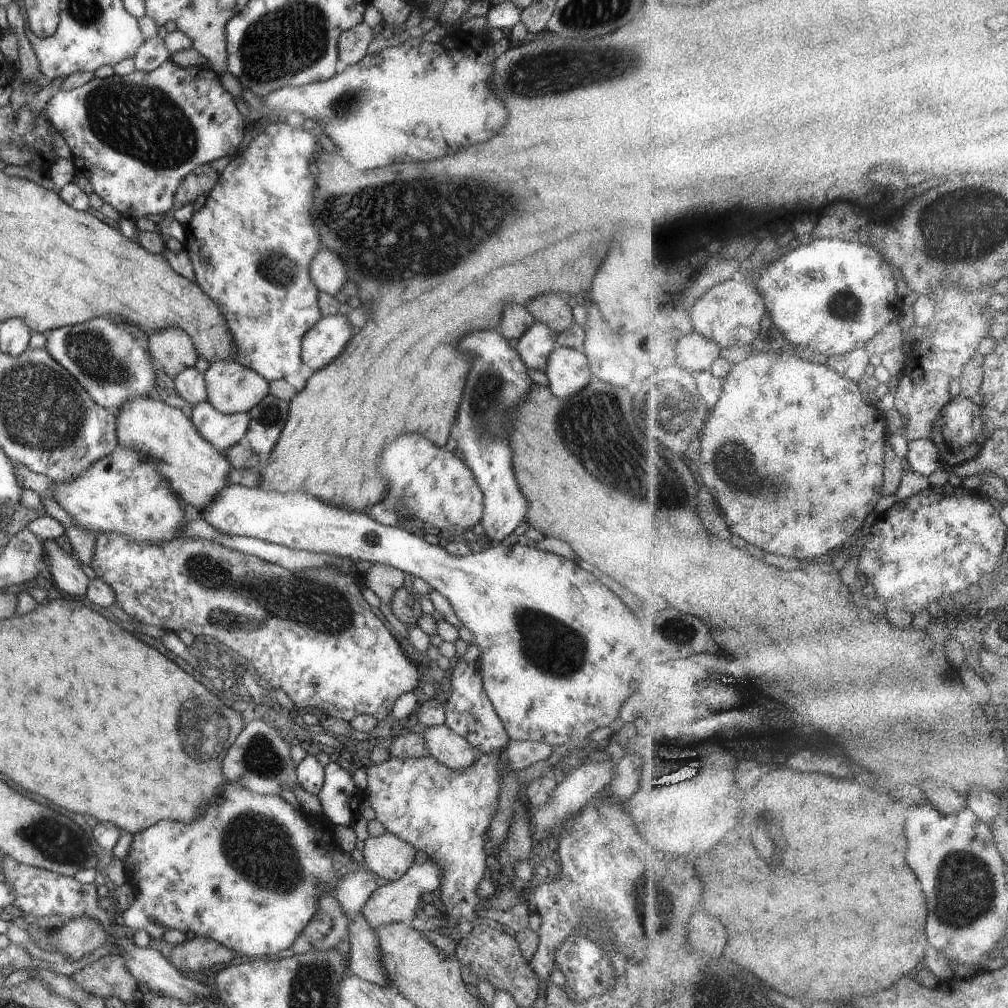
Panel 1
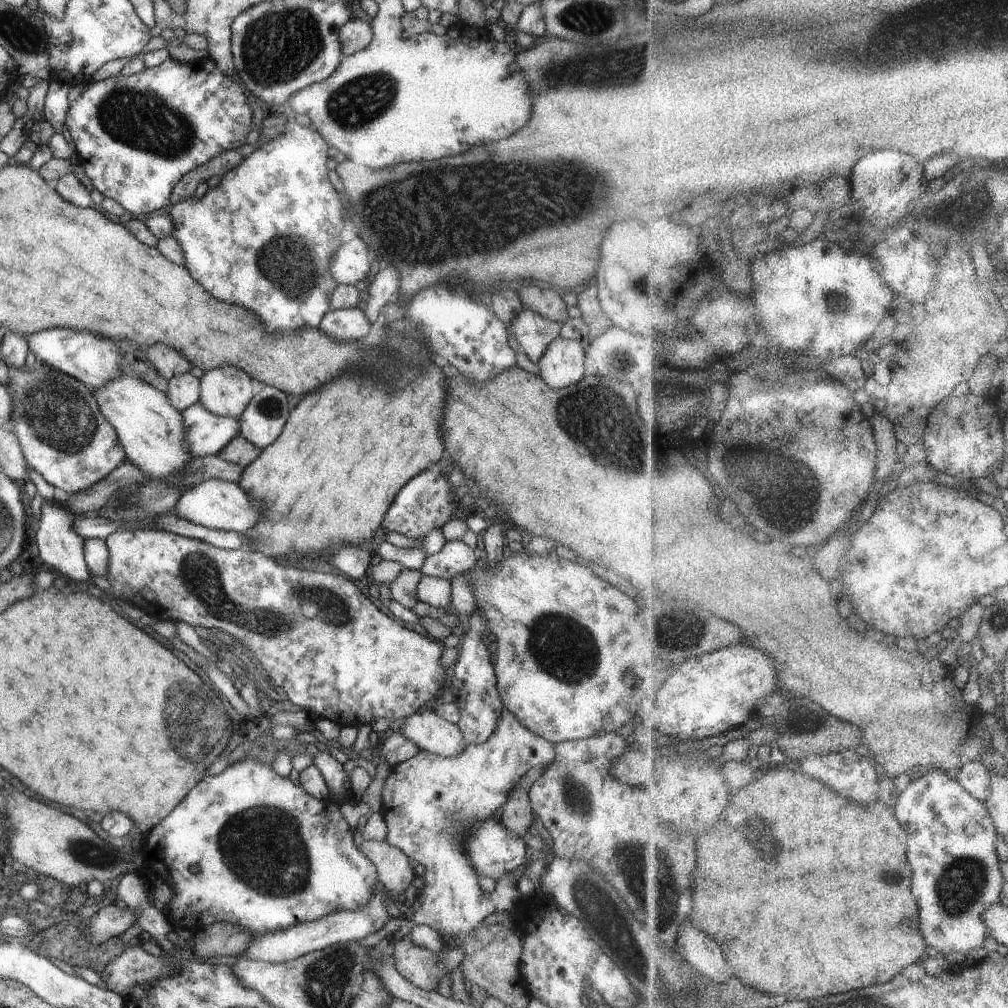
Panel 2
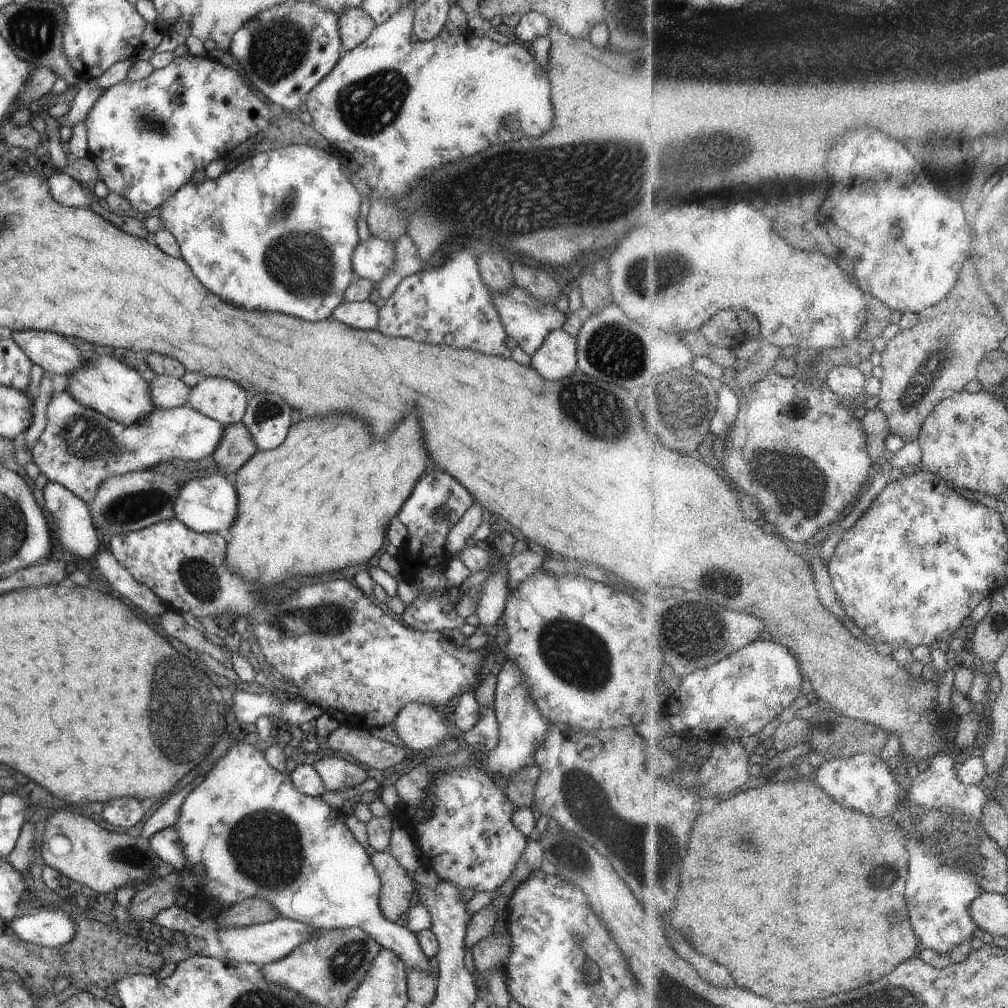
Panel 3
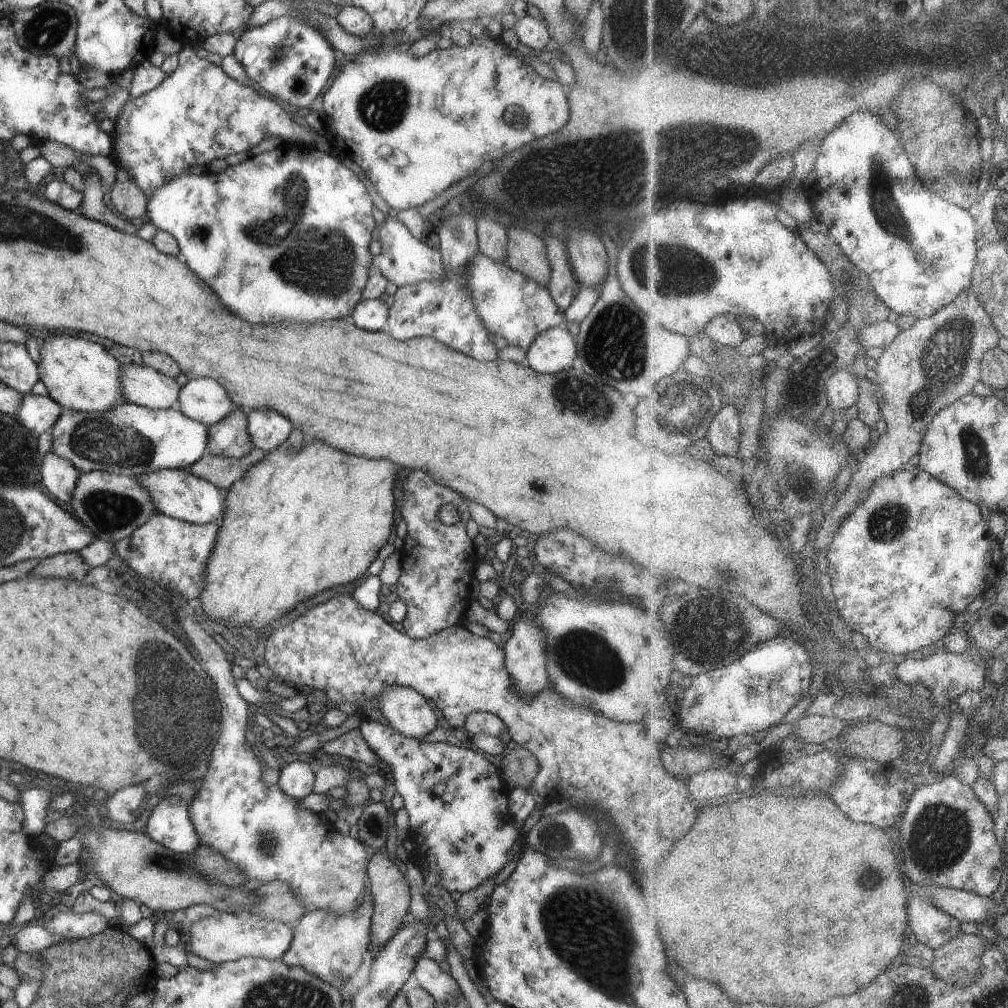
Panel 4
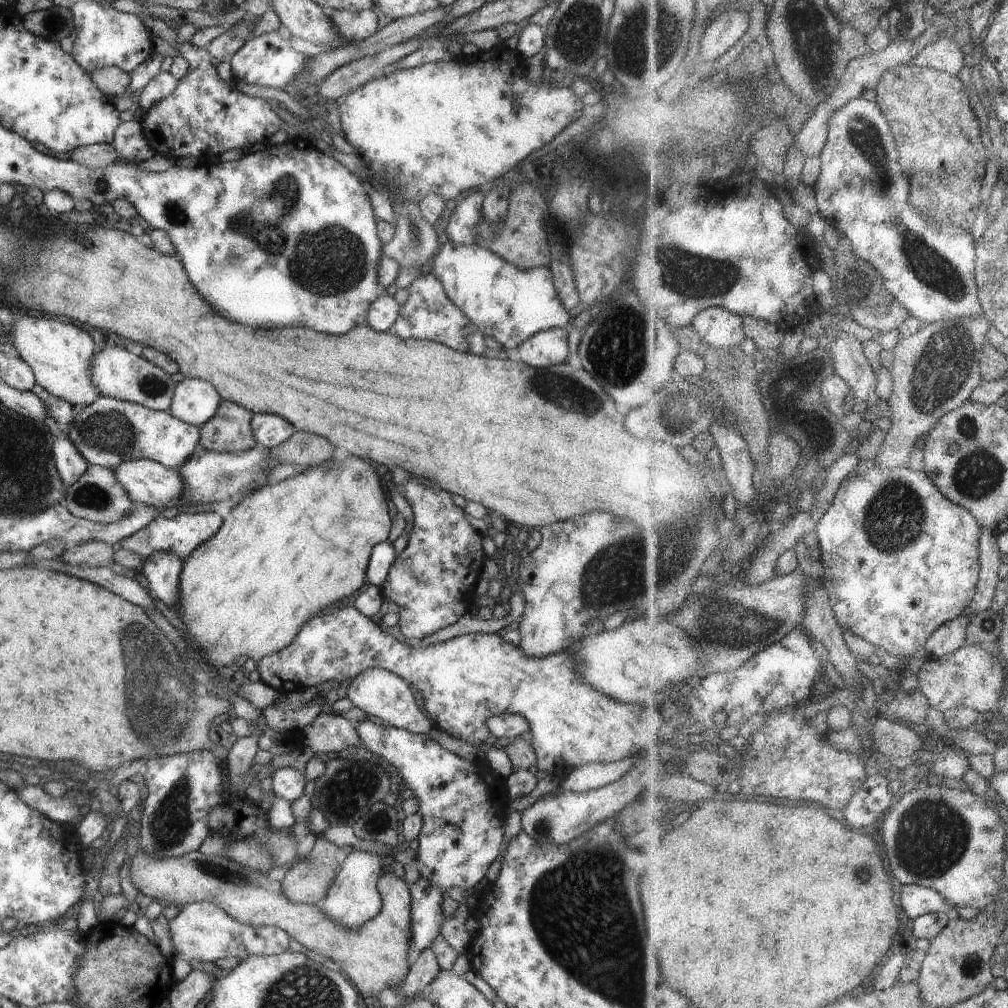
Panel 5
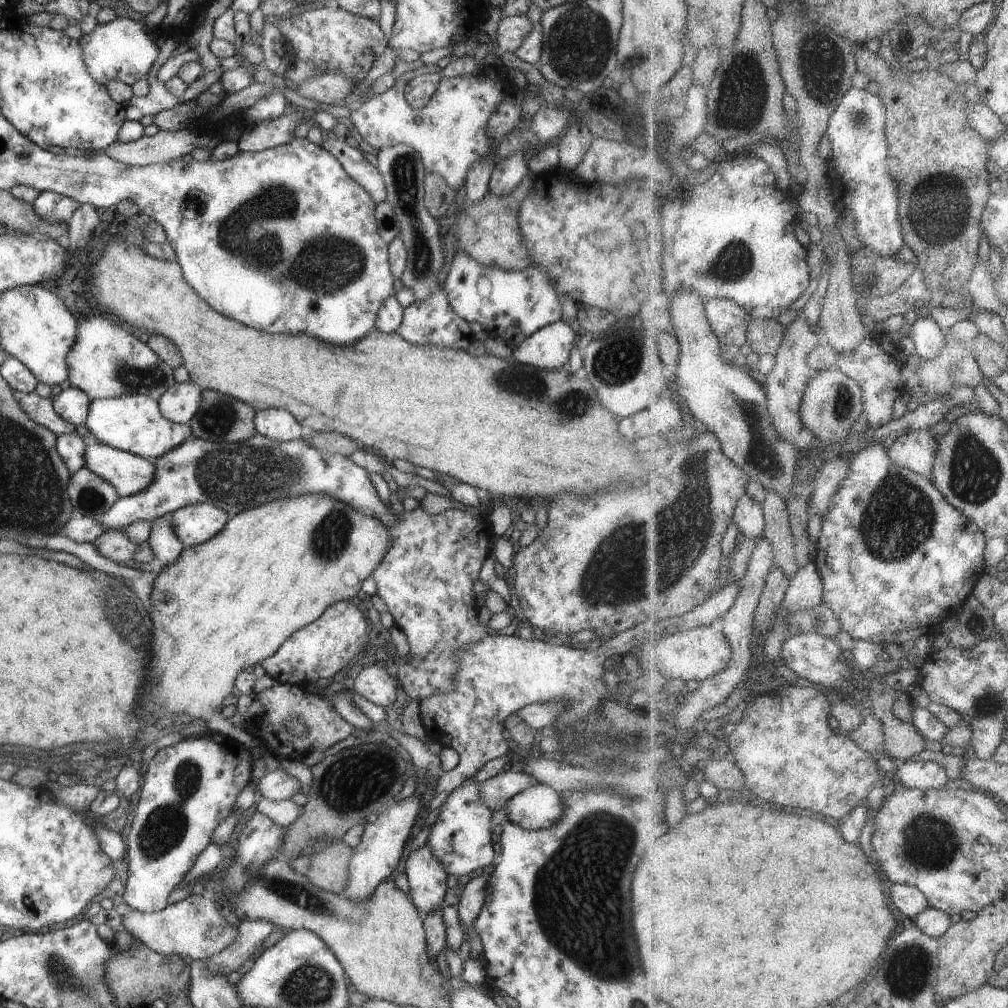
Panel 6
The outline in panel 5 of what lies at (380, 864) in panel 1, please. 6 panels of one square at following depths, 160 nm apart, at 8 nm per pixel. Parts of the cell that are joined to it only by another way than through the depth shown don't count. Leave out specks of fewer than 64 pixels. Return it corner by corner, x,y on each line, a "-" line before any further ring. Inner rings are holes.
137,850
135,856
133,856
128,863
130,882
134,885
138,892
140,891
144,895
150,896
153,900
156,900
162,905
176,906
178,909
181,908
183,905
186,905
187,903
192,903
195,901
205,901
208,903
213,903
214,905
219,906
219,908
222,908
229,916
232,916
237,922
240,922
241,924
251,926
273,925
274,927
280,928
281,930
287,932
295,946
304,949
310,954
313,954
313,956
315,957
317,956
317,958
319,959
321,958
321,960
323,961
329,960
330,962
333,962
338,968
342,968
347,974
348,980
353,984
355,989
362,996
375,997
378,992
381,992
381,990
385,990
385,988
391,988
394,991
397,991
400,987
402,979
407,974
412,959
412,957
408,954
408,951
410,950
410,892
407,889
405,882
397,878
391,871
382,872
382,875
379,877
379,880
376,884
381,901
379,912
373,918
370,918
367,922
364,922
360,927
357,927
356,929
351,929
347,931
347,934
343,934
343,928
341,928
340,924
337,921
328,919
328,916
325,916
325,913
317,905
306,905
303,903
290,901
282,893
282,888
280,887
279,881
269,879
266,873
260,873
259,871
245,868
244,866
241,866
238,862
228,859
227,857
222,857
219,854
205,856
202,852
199,852
197,850
188,852
187,854
181,855
180,857
163,857
161,856
161,854
157,856
157,854
155,853
144,853
141,850

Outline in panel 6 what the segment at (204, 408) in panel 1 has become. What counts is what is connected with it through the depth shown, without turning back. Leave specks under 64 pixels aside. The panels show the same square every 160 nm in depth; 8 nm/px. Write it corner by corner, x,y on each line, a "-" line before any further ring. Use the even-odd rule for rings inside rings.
140,394
90,399
84,426
91,433
91,439
98,443
105,443
134,455
155,459
170,448
183,443
190,435
190,426
187,423
172,423
163,418
158,409
158,402

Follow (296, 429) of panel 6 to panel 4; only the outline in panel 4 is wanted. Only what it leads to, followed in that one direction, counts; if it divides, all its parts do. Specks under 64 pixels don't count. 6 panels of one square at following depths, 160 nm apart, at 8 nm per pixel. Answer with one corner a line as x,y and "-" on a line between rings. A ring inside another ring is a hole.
267,408
246,411
246,420
252,447
266,453
279,447
291,433
289,420

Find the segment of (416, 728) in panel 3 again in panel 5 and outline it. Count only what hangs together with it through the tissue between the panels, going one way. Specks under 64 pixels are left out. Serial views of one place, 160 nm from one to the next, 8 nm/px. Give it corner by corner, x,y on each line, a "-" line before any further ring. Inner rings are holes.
366,668
356,674
346,687
346,697
353,707
391,727
413,734
427,734
432,724
425,714
427,706
418,704
405,680
382,668

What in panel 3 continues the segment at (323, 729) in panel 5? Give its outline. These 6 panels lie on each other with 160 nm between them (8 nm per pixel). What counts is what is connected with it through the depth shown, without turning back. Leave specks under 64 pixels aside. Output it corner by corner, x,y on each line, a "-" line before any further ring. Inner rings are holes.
340,725
327,734
326,745
335,752
349,754
369,769
386,770
399,764
413,752
403,746
395,746
373,738
367,730
359,730

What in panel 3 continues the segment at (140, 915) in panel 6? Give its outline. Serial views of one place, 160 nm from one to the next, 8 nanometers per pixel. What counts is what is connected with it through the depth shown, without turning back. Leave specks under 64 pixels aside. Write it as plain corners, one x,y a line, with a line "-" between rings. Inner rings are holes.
175,905
159,910
150,921
152,924
167,928
171,932
181,932
185,937
185,946
192,955
197,954
203,957
227,960
232,963
257,965
277,961
292,952
293,948
299,948
299,944
309,942
311,938
315,938
323,932
321,928
314,928
309,924
279,917
262,924
243,926
243,928
217,928
214,916
199,920
197,913

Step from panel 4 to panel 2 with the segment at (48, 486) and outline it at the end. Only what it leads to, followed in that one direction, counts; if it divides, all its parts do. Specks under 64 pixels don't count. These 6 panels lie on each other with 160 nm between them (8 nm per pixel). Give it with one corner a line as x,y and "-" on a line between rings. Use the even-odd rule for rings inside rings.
53,499
44,500
41,505
41,517
36,522
30,537
37,545
37,556
41,556
41,563
58,572
67,581
74,581
74,584
83,582
90,576
83,558
83,538
77,536
71,530
75,518
75,515
71,514
69,510
65,510
61,504
58,504

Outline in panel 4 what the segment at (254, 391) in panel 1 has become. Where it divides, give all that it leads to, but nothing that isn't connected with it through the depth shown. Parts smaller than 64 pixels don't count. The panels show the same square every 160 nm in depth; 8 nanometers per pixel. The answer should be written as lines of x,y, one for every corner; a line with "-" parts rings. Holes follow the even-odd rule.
203,377
185,382
179,389
176,402
181,414
208,428
223,420
235,407
229,394
225,394
215,380

